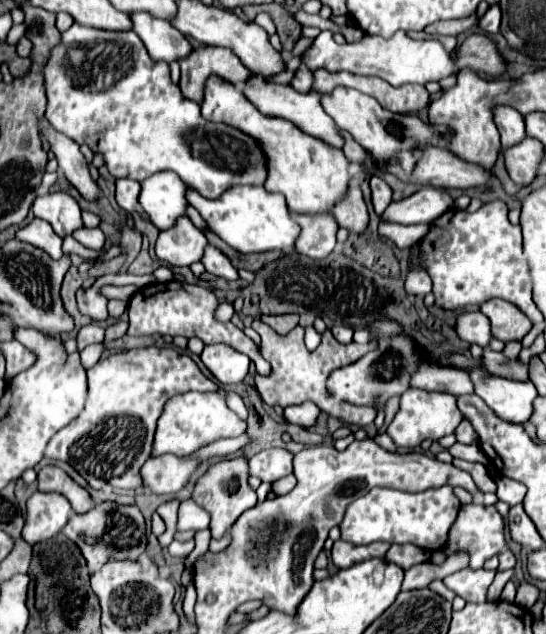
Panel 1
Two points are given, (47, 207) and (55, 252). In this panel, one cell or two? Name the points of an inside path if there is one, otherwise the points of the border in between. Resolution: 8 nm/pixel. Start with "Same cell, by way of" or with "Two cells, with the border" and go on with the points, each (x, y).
Two cells, with the border (35, 218), (43, 219), (44, 221), (50, 223), (52, 229), (60, 237), (64, 238)

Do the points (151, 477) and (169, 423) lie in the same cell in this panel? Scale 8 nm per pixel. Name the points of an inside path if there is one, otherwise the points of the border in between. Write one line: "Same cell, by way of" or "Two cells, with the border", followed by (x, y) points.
Two cells, with the border (151, 458), (161, 457), (165, 454), (177, 455), (181, 458), (194, 455)

